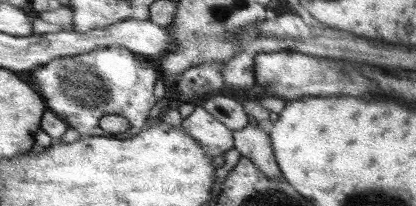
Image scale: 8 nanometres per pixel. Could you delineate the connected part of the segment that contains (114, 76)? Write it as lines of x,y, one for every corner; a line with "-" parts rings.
112,46
78,56
56,58
50,64
42,65
36,76
50,110
78,130
81,138
112,136
102,128
102,118
118,114
132,122
130,130
119,136
127,139
138,136
151,124
148,118
150,110
158,104
156,86
162,78
160,71
139,53
124,46

